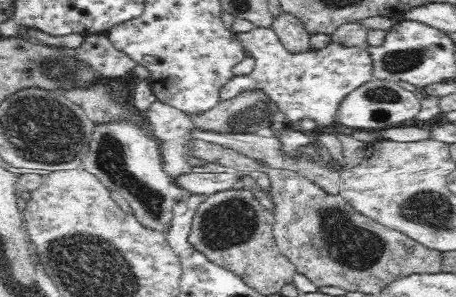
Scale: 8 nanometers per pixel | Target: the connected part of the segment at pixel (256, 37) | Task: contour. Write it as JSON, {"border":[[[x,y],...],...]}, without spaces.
{"border":[[[254,28],[239,33],[244,47],[252,53],[255,69],[249,74],[230,78],[220,90],[219,101],[225,102],[242,91],[264,89],[272,101],[286,111],[285,121],[300,121],[307,117],[317,123],[317,130],[338,124],[337,109],[341,100],[361,85],[373,79],[373,62],[367,46],[346,46],[332,42],[318,51],[307,50],[299,54],[290,53],[282,45],[272,28]]]}

